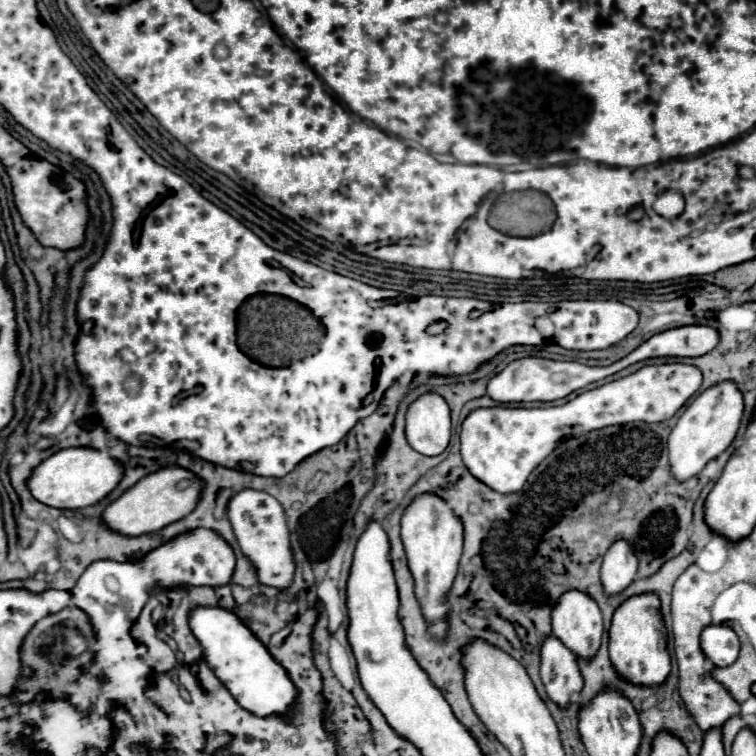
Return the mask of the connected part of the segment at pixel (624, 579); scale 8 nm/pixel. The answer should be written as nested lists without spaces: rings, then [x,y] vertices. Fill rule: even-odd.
[[[626,540],[614,542],[602,562],[602,586],[606,594],[618,594],[624,590],[634,578],[638,570],[638,558],[634,554],[634,546]]]

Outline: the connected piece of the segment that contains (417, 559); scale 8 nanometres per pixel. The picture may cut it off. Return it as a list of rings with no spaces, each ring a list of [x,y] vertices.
[[[424,492],[418,494],[404,510],[400,520],[402,542],[408,558],[410,572],[416,584],[416,596],[420,600],[422,612],[430,624],[430,634],[444,636],[446,632],[446,592],[452,586],[452,580],[458,570],[458,560],[462,554],[462,520],[454,514],[454,510],[436,494]]]

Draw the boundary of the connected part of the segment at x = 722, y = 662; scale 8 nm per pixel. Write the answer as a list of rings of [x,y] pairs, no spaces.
[[[710,624],[706,630],[702,630],[700,638],[704,654],[716,664],[716,666],[728,666],[738,658],[740,642],[736,632],[730,626],[716,626]]]

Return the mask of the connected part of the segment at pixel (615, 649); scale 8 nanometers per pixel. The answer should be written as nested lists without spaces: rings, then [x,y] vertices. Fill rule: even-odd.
[[[636,594],[614,610],[610,624],[610,660],[620,676],[640,686],[658,686],[670,674],[670,654],[666,650],[666,628],[660,602],[654,594]]]

